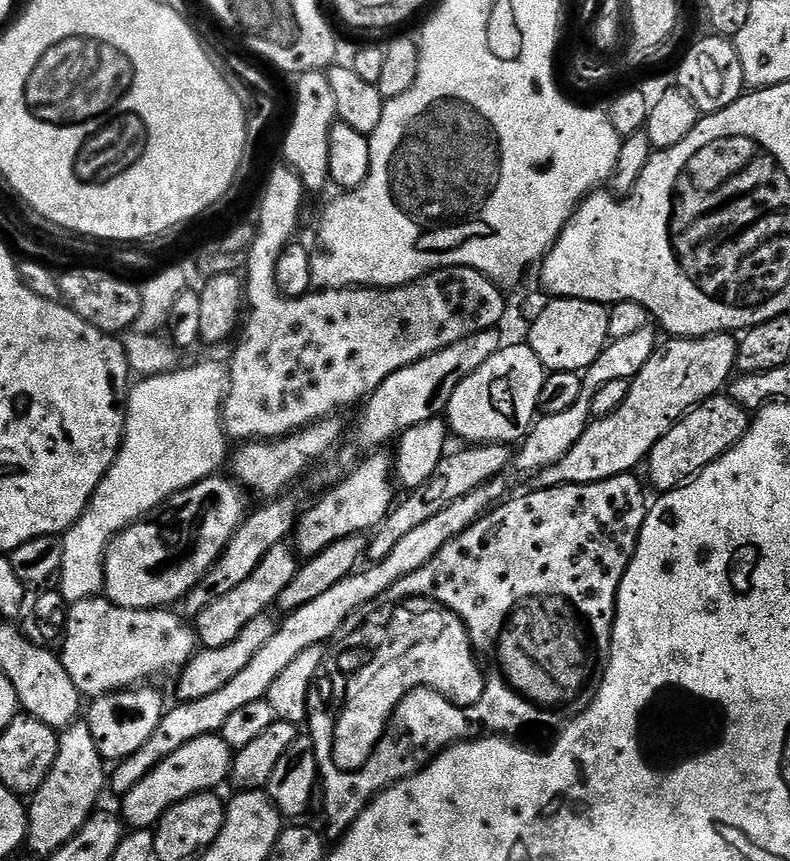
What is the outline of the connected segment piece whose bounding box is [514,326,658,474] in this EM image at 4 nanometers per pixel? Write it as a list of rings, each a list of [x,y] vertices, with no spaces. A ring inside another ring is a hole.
[[[649,326],[637,330],[635,334],[630,334],[627,338],[612,340],[604,352],[598,354],[594,363],[584,369],[582,373],[584,385],[582,386],[582,394],[578,394],[578,402],[574,402],[574,406],[570,406],[570,410],[562,410],[562,414],[540,416],[532,425],[531,432],[524,437],[519,445],[519,448],[521,447],[520,452],[518,448],[515,453],[515,471],[539,474],[543,468],[549,468],[551,464],[558,462],[565,456],[574,446],[574,442],[578,442],[578,438],[582,438],[582,434],[593,419],[594,394],[598,394],[598,390],[602,390],[602,386],[606,386],[606,382],[614,382],[615,380],[630,382],[638,374],[638,370],[642,370],[642,366],[646,366],[646,362],[650,362],[650,358],[655,354],[658,347],[655,331],[657,332],[655,327]]]

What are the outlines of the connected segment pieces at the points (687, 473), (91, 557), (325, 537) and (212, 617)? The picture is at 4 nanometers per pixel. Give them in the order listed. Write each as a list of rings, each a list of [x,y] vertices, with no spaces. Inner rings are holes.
[[[717,394],[702,401],[685,412],[677,424],[662,434],[662,438],[658,438],[646,461],[647,483],[652,483],[657,493],[673,492],[696,477],[703,468],[710,466],[710,462],[730,451],[747,434],[749,423],[750,413],[727,394]]]
[[[208,360],[205,364],[196,364],[193,368],[184,367],[185,366],[180,366],[173,371],[163,372],[161,376],[146,376],[137,379],[135,383],[131,385],[130,391],[127,393],[126,407],[128,413],[126,414],[126,422],[124,423],[124,440],[120,443],[118,454],[114,458],[110,470],[102,478],[98,490],[92,496],[92,501],[88,504],[88,510],[82,514],[82,518],[77,524],[70,526],[70,530],[65,532],[62,537],[64,545],[62,546],[62,570],[60,571],[60,579],[58,581],[58,591],[69,605],[99,597],[101,593],[103,593],[104,555],[108,549],[109,542],[111,542],[119,532],[126,530],[130,525],[136,523],[137,520],[143,520],[149,512],[153,512],[154,509],[166,503],[174,494],[186,490],[198,482],[202,482],[207,476],[217,475],[217,473],[221,471],[220,467],[222,467],[223,464],[225,467],[226,461],[229,459],[229,441],[226,439],[226,433],[222,423],[222,409],[224,406],[224,398],[228,390],[228,368],[225,367],[225,365],[220,365],[216,360]]]
[[[377,450],[365,455],[347,475],[323,493],[325,496],[313,508],[305,507],[299,513],[294,529],[294,548],[301,557],[314,557],[342,538],[368,534],[380,527],[394,507],[394,460],[386,453]]]
[[[287,543],[274,546],[274,550],[258,562],[254,574],[250,574],[246,582],[241,582],[237,588],[230,590],[230,594],[218,598],[218,602],[210,602],[210,606],[195,616],[194,631],[199,647],[221,648],[226,646],[226,642],[234,642],[234,638],[242,634],[242,626],[246,626],[246,622],[254,622],[258,614],[268,612],[271,604],[273,607],[279,601],[282,590],[286,590],[296,576],[297,567],[297,553]]]

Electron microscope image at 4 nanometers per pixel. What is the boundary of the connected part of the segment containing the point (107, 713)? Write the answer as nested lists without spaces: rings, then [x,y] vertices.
[[[137,686],[126,688],[123,692],[113,692],[110,696],[98,696],[86,708],[86,723],[90,726],[90,734],[94,734],[94,746],[98,746],[98,754],[105,762],[119,762],[130,758],[134,750],[138,750],[158,730],[158,722],[165,714],[164,696],[156,686]]]

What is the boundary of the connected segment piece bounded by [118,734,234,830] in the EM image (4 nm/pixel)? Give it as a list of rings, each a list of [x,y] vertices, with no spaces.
[[[219,734],[194,738],[194,742],[178,746],[178,750],[174,750],[170,758],[162,758],[162,762],[158,762],[158,766],[154,766],[154,770],[150,770],[150,774],[138,782],[138,786],[123,793],[121,800],[124,801],[118,807],[119,815],[129,829],[155,829],[170,806],[199,792],[219,789],[219,784],[231,777],[233,755],[234,749]]]

